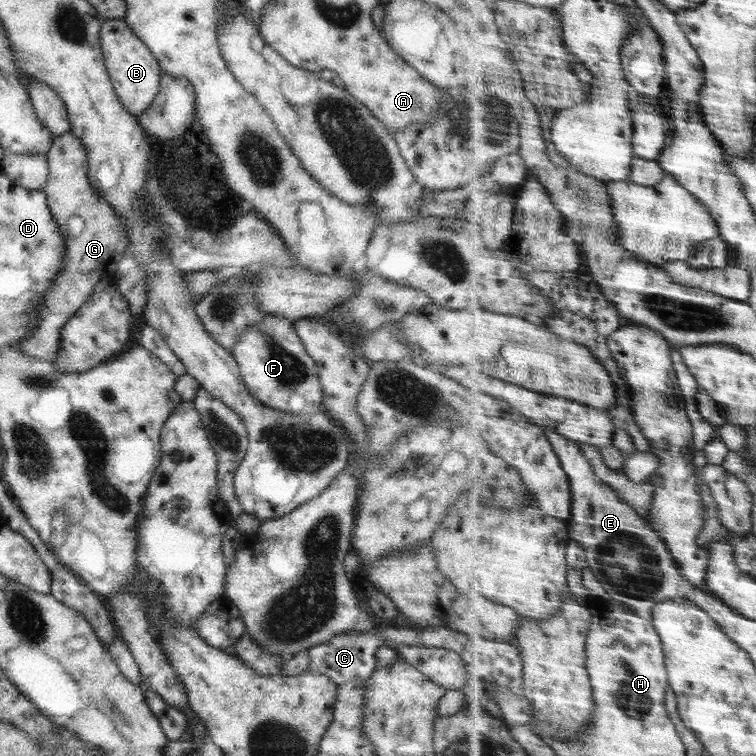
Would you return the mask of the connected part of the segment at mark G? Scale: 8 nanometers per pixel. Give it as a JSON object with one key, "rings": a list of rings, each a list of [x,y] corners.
{"rings":[[[68,131],[56,135],[48,157],[48,180],[43,188],[46,200],[56,224],[64,233],[66,254],[62,272],[52,280],[52,286],[44,300],[38,304],[38,320],[32,336],[20,340],[21,352],[46,361],[56,361],[60,350],[60,327],[88,300],[94,287],[103,278],[113,278],[118,262],[124,257],[128,246],[128,229],[116,215],[116,209],[104,201],[88,179],[88,152],[82,141]]]}

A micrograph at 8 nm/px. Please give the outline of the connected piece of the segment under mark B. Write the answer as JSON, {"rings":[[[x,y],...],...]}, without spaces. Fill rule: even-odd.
{"rings":[[[124,19],[103,20],[100,24],[101,54],[114,93],[124,108],[135,116],[142,115],[160,92],[160,78],[164,72],[150,49],[140,40]]]}

